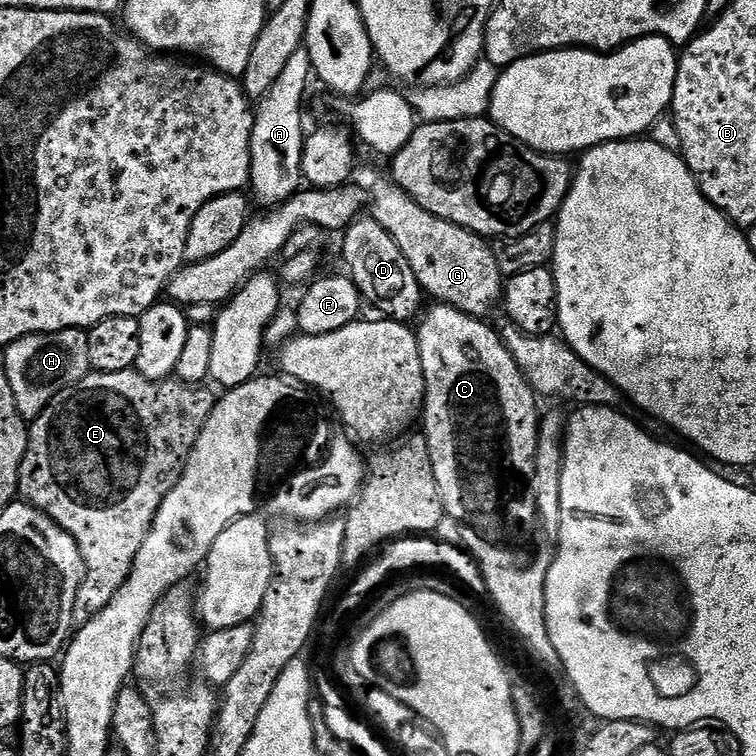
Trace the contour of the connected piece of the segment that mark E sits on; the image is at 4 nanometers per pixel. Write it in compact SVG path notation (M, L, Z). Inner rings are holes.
M131 368L121 372L93 371L86 378L82 378L82 382L62 390L62 394L55 396L50 402L50 406L46 406L46 410L42 410L39 418L31 421L28 429L26 454L22 458L20 467L18 496L21 501L33 504L38 510L45 512L57 526L66 530L66 534L70 534L70 538L74 538L74 542L78 542L78 550L84 559L84 580L80 584L76 599L74 620L77 625L85 624L90 618L94 618L94 614L102 611L110 602L110 598L114 598L114 594L118 594L122 582L126 582L126 578L134 566L134 558L138 554L138 550L142 550L142 544L146 542L146 538L150 534L152 523L162 506L164 496L170 494L170 490L174 490L174 486L180 481L180 475L184 473L184 467L194 450L194 444L198 442L198 436L202 434L202 426L206 426L217 399L217 393L212 393L208 386L189 386L183 380L175 378L147 380L141 372Z

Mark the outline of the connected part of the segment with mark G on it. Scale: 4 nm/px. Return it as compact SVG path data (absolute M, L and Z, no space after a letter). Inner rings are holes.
M361 167L354 176L357 187L368 197L371 219L398 242L398 250L406 254L414 278L433 301L448 304L467 316L488 318L495 308L501 307L506 278L498 270L491 243L470 230L446 222L418 206L397 184L372 168Z

